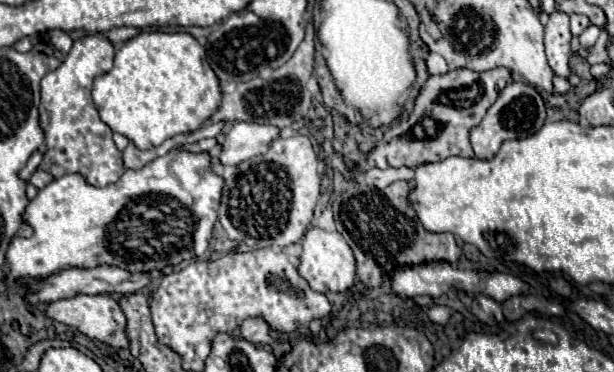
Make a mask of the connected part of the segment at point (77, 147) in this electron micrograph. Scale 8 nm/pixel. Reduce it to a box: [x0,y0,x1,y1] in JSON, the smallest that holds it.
[38,34,124,186]

